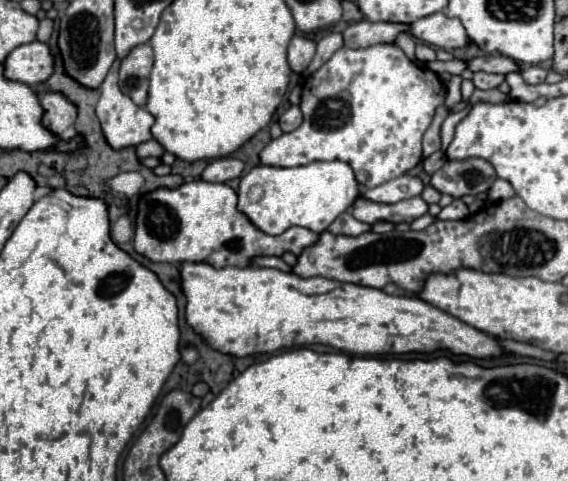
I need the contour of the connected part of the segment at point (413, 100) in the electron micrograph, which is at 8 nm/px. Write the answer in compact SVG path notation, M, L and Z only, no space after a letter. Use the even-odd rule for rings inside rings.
M376 44L370 48L354 50L342 46L334 56L306 78L302 90L300 110L304 114L298 130L286 132L272 140L262 152L262 164L270 166L302 166L310 162L348 162L356 180L364 188L380 186L412 170L422 158L422 134L430 126L434 112L444 104L446 84L430 68L416 66L396 44Z

